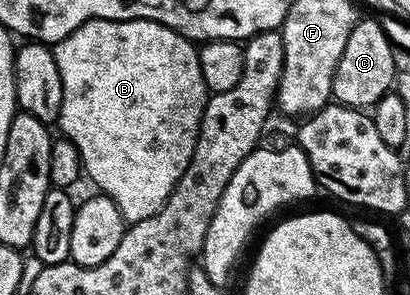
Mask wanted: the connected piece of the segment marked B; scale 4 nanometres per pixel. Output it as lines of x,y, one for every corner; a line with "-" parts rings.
91,18
86,20
70,36
66,36
60,42
51,47
52,55
58,66
58,76
62,78
62,112
58,123
59,133
78,148
80,164
86,178
96,185
95,189
101,194
105,194
122,212
125,223
131,224
138,220
146,220
146,216
154,216
162,204
170,196
170,192
178,184
182,172
186,172
186,164
194,156
194,144
198,140
200,131
200,121
204,115
204,106
208,103
209,93
206,84
202,80
202,68
198,64
200,55
197,43
191,38
184,38
178,32
166,28
162,24
152,22
149,18
135,18
119,22
118,20
102,20
101,18

